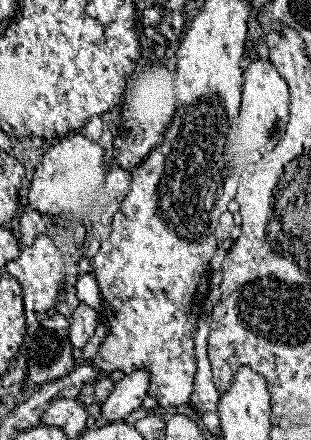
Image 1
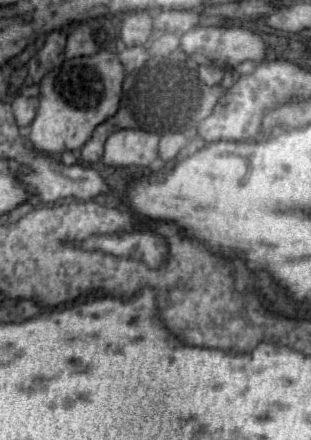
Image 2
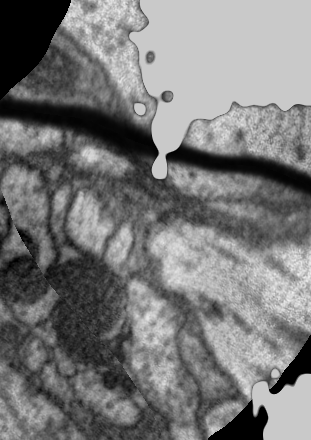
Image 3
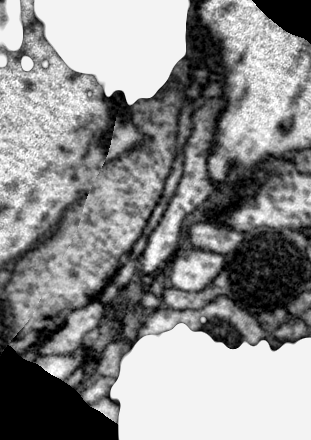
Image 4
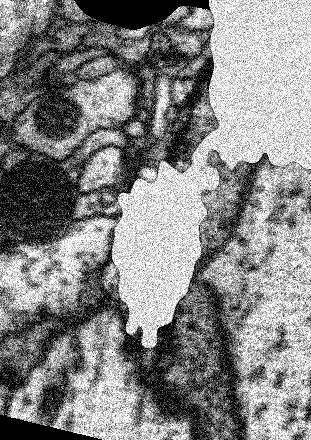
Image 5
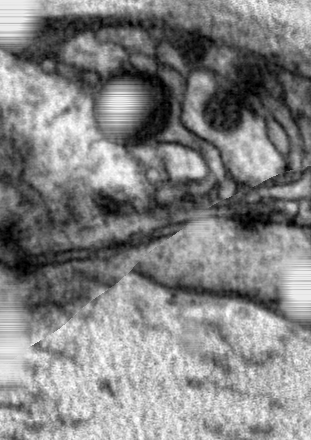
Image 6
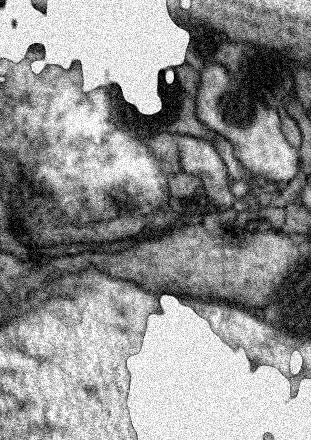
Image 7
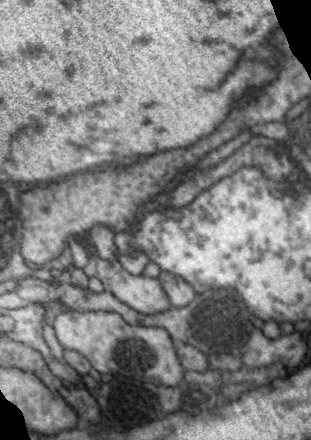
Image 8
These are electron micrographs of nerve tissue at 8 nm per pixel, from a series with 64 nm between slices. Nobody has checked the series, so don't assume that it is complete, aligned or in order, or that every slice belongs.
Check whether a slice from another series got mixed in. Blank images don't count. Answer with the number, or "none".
1

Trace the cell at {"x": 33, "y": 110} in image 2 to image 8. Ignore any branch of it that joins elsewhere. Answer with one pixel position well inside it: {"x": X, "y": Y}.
{"x": 80, "y": 364}

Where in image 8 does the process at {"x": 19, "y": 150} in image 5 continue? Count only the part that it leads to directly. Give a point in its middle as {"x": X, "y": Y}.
{"x": 191, "y": 359}

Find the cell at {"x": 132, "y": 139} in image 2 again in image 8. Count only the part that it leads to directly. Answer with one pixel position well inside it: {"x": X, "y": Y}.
{"x": 144, "y": 294}

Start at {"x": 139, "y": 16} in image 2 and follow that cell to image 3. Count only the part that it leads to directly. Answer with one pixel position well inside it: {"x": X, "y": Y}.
{"x": 38, "y": 353}

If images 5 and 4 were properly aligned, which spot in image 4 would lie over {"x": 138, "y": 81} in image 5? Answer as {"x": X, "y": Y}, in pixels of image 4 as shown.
{"x": 125, "y": 338}

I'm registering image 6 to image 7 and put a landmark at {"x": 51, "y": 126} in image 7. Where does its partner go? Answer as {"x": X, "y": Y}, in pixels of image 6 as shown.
{"x": 39, "y": 133}

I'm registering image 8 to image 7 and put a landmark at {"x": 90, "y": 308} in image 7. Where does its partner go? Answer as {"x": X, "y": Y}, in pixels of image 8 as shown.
{"x": 172, "y": 112}

